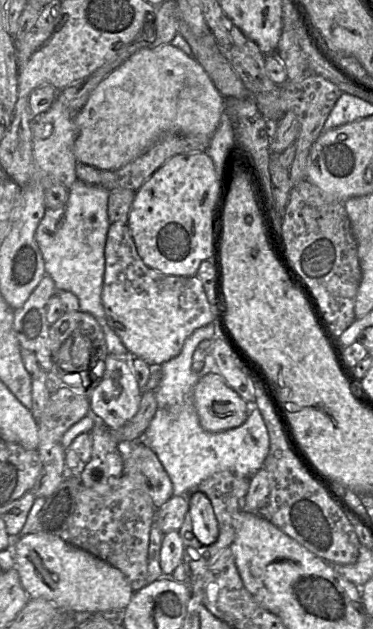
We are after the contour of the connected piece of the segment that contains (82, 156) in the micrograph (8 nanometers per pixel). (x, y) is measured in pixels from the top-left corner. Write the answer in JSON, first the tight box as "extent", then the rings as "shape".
{"extent":[74,43,225,170],"shape":[[[170,43],[155,48],[143,48],[105,77],[76,113],[74,155],[78,163],[101,170],[117,170],[149,150],[166,132],[212,136],[225,110],[225,98],[194,57],[188,56]]]}

